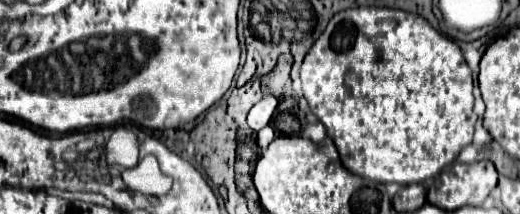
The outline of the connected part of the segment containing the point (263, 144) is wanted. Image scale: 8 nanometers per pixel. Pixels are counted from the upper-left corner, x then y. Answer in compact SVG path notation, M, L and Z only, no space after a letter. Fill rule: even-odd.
M270 125L265 126L259 132L256 133L255 141L261 150L266 149L269 144L275 139L275 129Z

